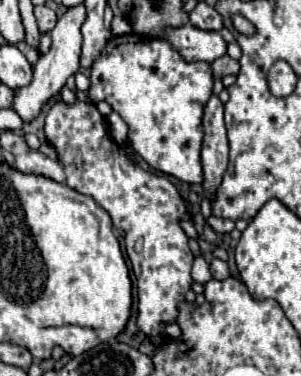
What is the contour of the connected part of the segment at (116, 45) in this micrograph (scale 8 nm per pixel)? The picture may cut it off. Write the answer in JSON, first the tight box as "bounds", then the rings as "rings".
{"bounds":[88,34,212,184],"rings":[[[140,34],[112,36],[100,58],[92,64],[88,98],[90,102],[108,102],[114,112],[128,124],[128,144],[142,156],[152,168],[170,174],[182,182],[200,184],[204,180],[200,166],[200,144],[202,144],[202,106],[212,94],[212,64],[210,62],[186,62],[180,52],[164,38],[148,38]]]}

